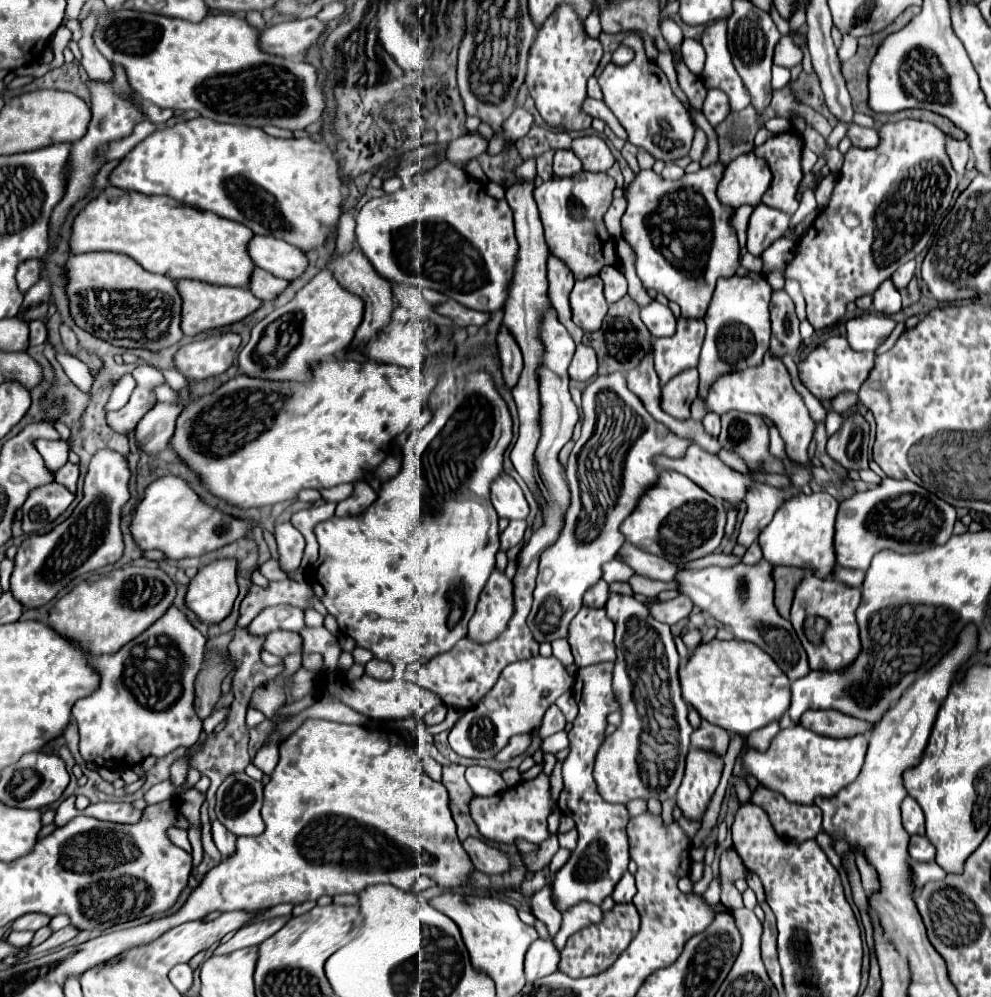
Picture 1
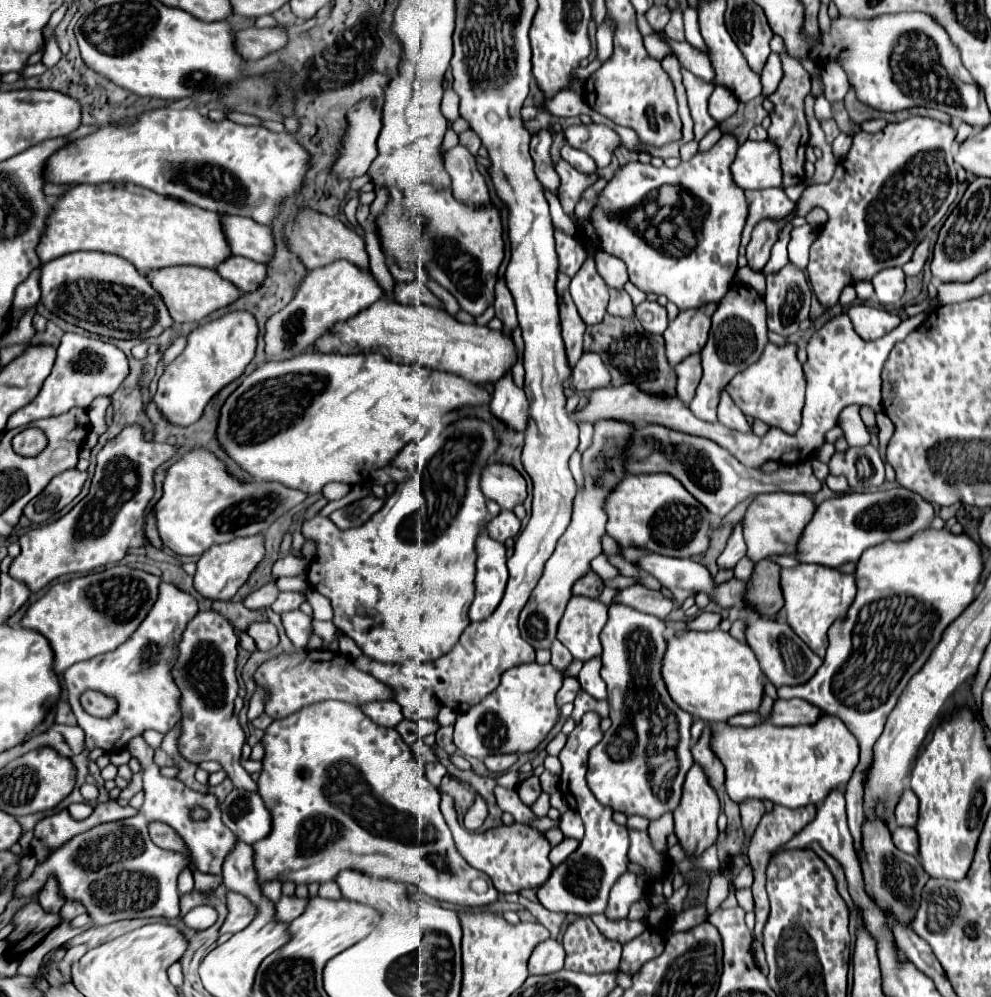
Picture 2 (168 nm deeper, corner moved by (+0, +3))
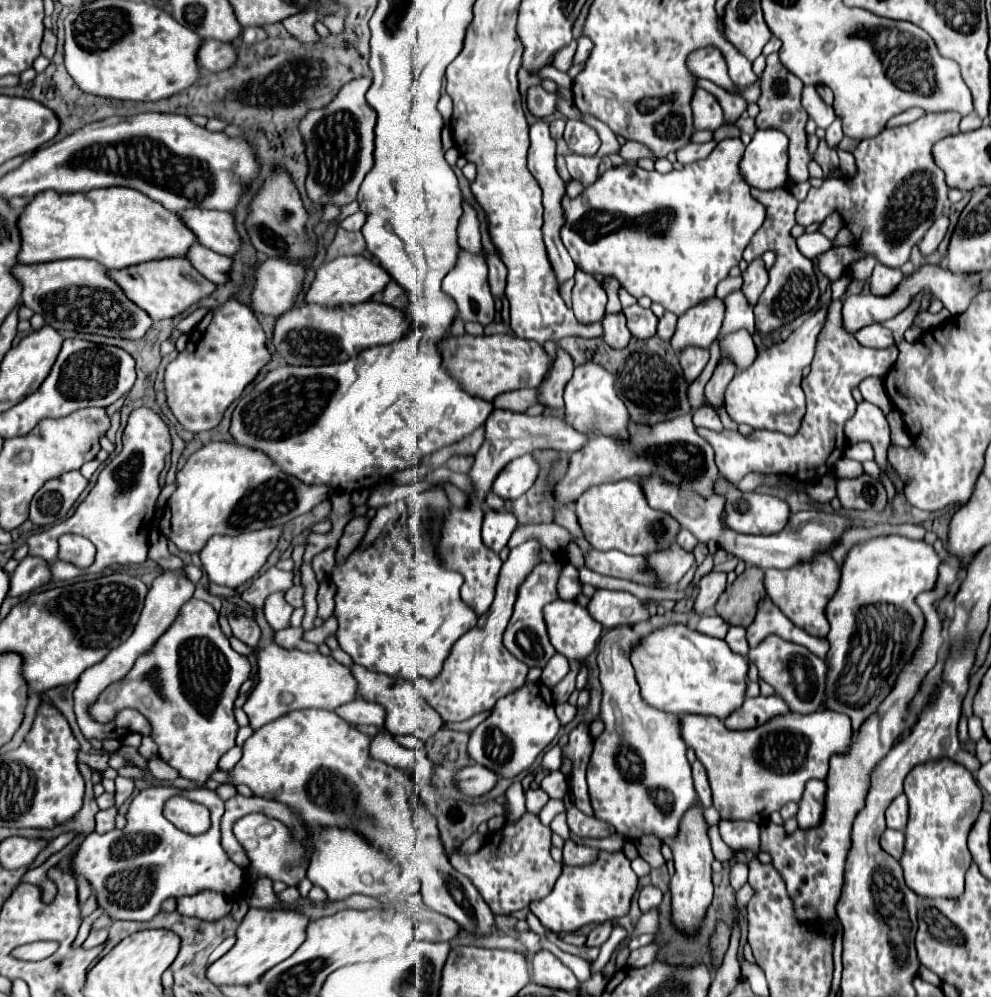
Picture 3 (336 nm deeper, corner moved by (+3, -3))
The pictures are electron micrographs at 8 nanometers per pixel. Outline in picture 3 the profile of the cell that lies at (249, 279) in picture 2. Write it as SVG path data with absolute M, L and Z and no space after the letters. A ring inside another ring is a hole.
M196 245L188 253L188 261L212 283L216 285L226 285L230 281L230 271L232 271L232 259L214 253L208 247Z

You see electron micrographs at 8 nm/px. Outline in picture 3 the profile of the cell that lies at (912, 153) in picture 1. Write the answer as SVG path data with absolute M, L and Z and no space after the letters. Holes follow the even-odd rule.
M926 113L924 117L900 125L894 129L884 129L880 135L872 139L864 139L858 143L854 149L858 173L852 177L836 177L824 181L820 187L812 187L808 191L808 197L800 201L798 211L796 211L796 223L798 225L810 225L810 223L820 223L824 221L830 213L840 213L844 225L852 233L852 245L848 247L836 247L830 251L824 251L818 255L818 271L830 281L838 281L844 273L848 273L850 265L854 261L860 261L868 255L874 255L878 263L884 263L886 267L900 269L908 259L910 251L918 241L924 237L928 227L942 215L944 205L948 201L948 185L946 185L946 175L944 171L936 165L932 147L944 137L956 135L958 133L958 123L960 115L956 113Z

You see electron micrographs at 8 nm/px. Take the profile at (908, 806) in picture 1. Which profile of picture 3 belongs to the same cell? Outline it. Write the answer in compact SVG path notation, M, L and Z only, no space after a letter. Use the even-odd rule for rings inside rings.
M898 795L886 809L886 825L890 829L904 831L906 823L908 823L908 799L906 795Z

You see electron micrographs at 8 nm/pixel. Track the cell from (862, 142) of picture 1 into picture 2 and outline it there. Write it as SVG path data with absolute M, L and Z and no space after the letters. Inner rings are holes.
M833 103L833 115L835 115L835 121L837 121L839 129L841 129L845 135L853 135L853 129L851 129L853 121L849 119L847 109L845 109L843 103Z

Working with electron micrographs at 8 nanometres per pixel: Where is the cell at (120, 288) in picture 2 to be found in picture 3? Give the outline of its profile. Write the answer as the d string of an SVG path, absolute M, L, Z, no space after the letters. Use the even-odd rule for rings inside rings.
M62 259L54 263L38 265L16 265L12 269L16 279L22 283L22 303L34 313L44 315L44 321L54 329L70 329L76 333L94 333L104 337L122 337L122 339L142 339L152 327L152 319L136 303L132 303L120 285L108 275L108 269L90 259Z

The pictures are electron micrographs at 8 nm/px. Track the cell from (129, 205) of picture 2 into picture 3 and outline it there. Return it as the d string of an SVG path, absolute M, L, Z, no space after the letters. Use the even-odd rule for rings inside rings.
M104 187L104 189L92 189L88 193L68 193L68 195L56 195L56 191L46 191L44 195L36 195L20 215L20 233L22 233L20 261L26 265L84 257L98 261L110 271L118 271L124 267L156 259L170 259L170 257L184 259L188 257L190 247L198 243L194 231L186 227L186 223L178 213L168 211L162 203L152 201L144 193L128 187Z

